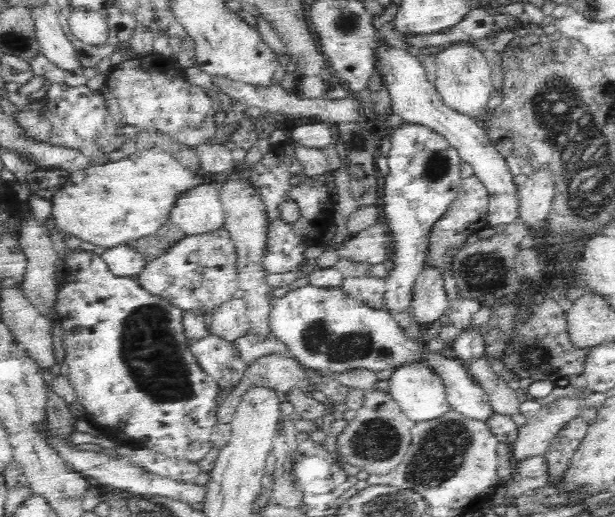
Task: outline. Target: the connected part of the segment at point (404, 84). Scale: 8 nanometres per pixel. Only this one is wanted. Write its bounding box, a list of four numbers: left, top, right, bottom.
[377,44,520,227]

